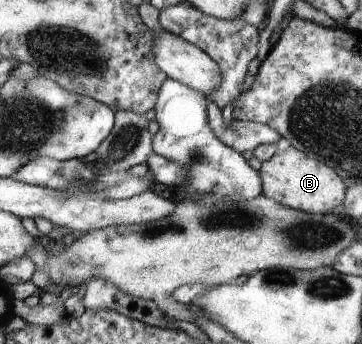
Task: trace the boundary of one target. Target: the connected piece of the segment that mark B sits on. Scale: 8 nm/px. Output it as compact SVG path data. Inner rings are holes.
M292 146L279 150L268 161L262 162L259 171L263 178L263 195L307 214L333 212L336 206L342 204L346 195L345 182L332 168Z

